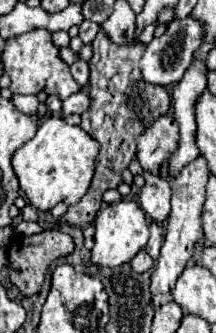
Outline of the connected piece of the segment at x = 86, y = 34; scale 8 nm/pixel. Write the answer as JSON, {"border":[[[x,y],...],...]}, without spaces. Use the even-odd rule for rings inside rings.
{"border":[[[85,20],[85,22],[79,26],[79,36],[81,36],[83,44],[91,44],[93,38],[97,36],[97,32],[99,32],[99,24],[95,24],[95,22]]]}

